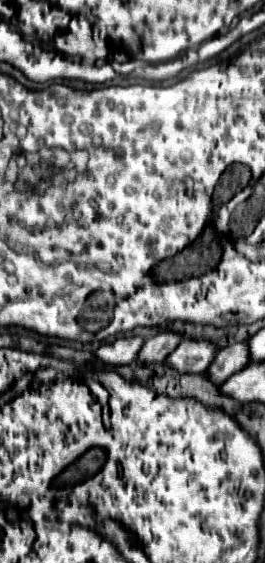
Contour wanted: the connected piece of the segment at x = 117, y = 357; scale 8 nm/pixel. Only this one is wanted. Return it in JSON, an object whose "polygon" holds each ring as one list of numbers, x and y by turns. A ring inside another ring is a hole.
{"polygon":[[120,337,112,343,102,345,96,351,96,357,110,365,128,365,136,361,142,345,144,345,144,337]]}

